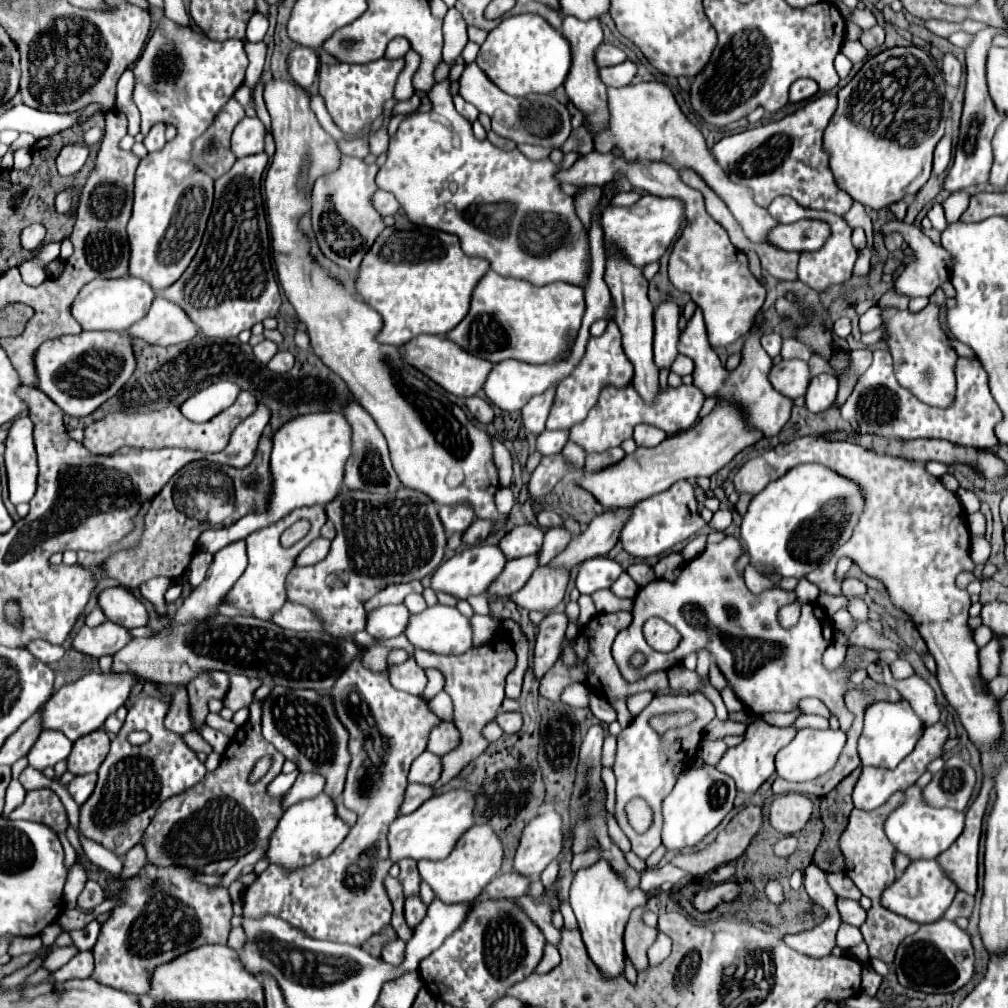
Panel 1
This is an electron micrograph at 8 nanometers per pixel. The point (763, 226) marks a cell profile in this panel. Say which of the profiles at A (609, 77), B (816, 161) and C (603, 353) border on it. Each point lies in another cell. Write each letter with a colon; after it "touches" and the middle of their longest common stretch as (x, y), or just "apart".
A: touches (619, 86)
B: touches (734, 181)
C: apart

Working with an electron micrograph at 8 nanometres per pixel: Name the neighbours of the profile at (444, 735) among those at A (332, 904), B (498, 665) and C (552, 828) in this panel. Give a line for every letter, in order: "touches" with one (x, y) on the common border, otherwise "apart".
A: touches (429, 734)
B: touches (458, 738)
C: apart

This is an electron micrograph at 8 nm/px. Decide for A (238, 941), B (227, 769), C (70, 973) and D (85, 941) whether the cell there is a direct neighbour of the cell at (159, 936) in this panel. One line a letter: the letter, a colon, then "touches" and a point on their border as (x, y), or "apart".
A: touches (228, 935)
B: touches (172, 866)
C: touches (94, 963)
D: touches (97, 937)

